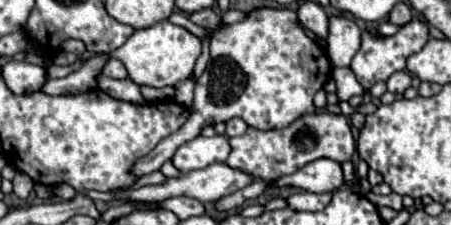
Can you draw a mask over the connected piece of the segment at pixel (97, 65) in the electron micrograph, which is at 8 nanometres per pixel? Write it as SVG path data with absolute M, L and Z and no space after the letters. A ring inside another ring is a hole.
M94 55L90 57L78 71L70 73L64 79L54 79L54 81L46 81L46 85L42 85L42 93L46 95L66 95L66 93L86 93L90 89L96 87L94 83L94 75L100 73L102 65L108 61L106 55Z

